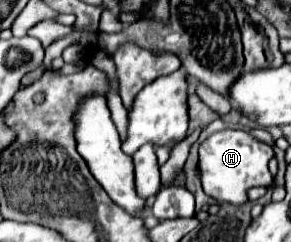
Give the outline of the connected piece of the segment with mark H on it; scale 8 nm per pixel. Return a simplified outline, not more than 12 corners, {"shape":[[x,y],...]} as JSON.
{"shape":[[246,130],[200,144],[204,192],[242,206],[248,188],[270,186],[274,150]]}

